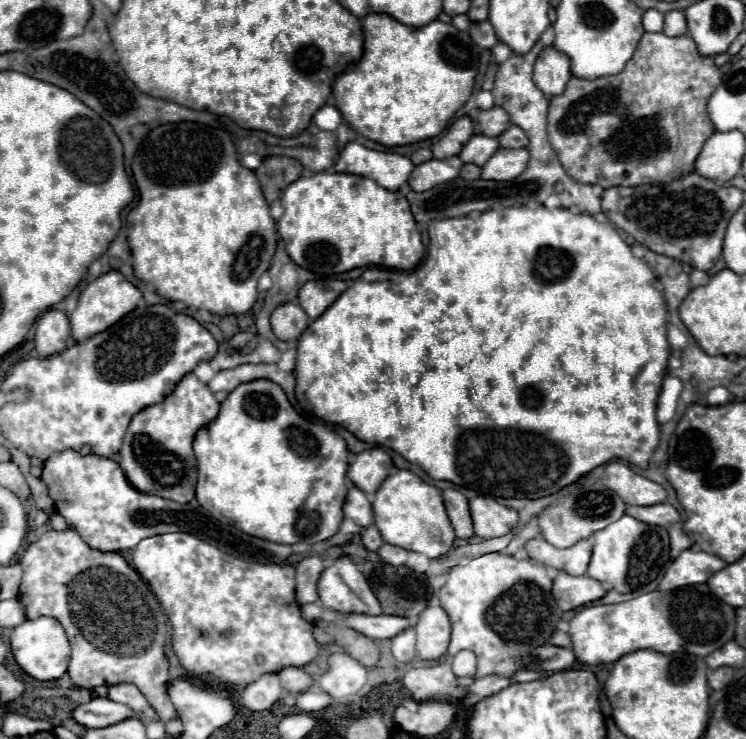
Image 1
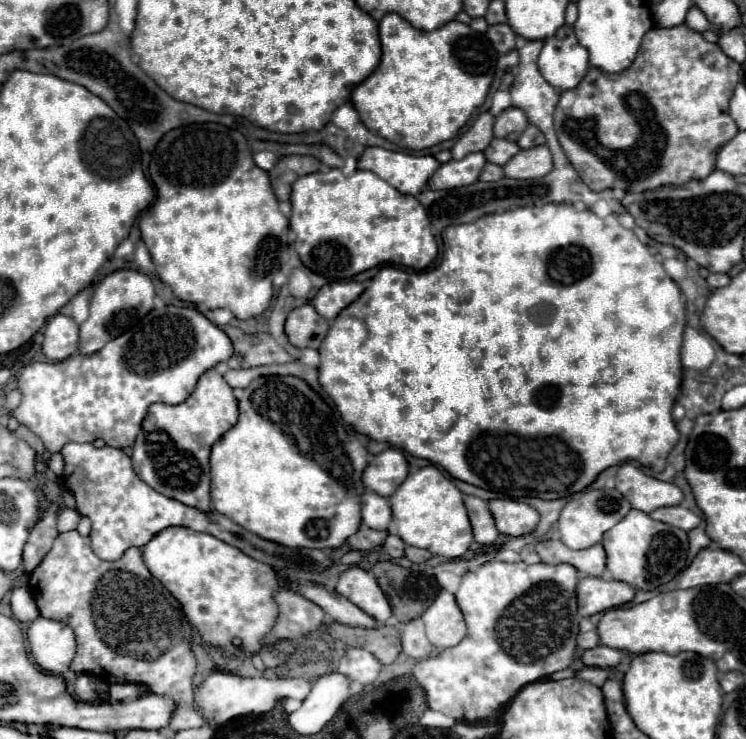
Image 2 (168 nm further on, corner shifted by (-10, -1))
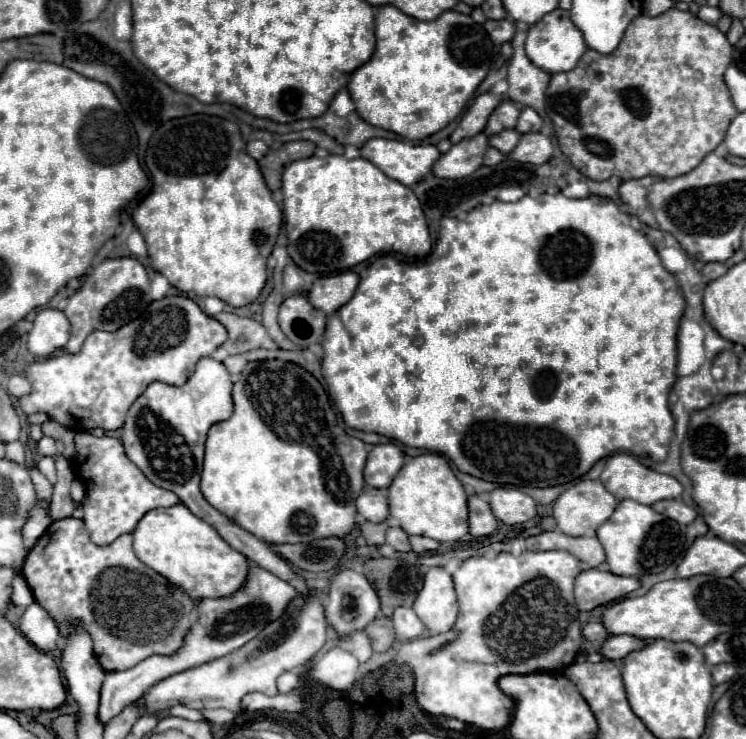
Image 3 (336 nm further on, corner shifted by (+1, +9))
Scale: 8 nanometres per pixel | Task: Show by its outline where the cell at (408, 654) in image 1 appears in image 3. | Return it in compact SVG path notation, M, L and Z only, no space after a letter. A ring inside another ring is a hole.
M396 608L392 616L392 624L396 630L396 638L400 642L408 642L424 634L424 624L420 622L420 618L414 614L412 608Z

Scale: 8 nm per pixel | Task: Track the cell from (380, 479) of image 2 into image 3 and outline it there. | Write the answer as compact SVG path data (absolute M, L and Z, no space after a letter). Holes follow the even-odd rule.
M376 444L364 466L364 482L374 488L388 488L404 464L404 452L396 444Z

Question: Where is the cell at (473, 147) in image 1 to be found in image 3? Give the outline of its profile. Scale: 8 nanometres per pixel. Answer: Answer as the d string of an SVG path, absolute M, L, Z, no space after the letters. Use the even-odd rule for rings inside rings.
M504 130L504 132L496 134L496 136L490 136L490 138L488 138L488 144L490 144L492 148L500 150L502 154L508 154L508 152L512 152L514 146L518 144L518 138L520 138L520 134L518 134L516 130Z

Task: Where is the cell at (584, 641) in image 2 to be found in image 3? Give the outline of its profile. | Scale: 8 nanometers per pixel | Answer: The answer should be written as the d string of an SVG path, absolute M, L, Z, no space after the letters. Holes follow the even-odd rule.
M588 622L588 624L584 624L584 628L582 628L582 636L586 638L586 640L590 640L590 642L604 642L610 634L606 632L606 628L600 624L600 622Z

